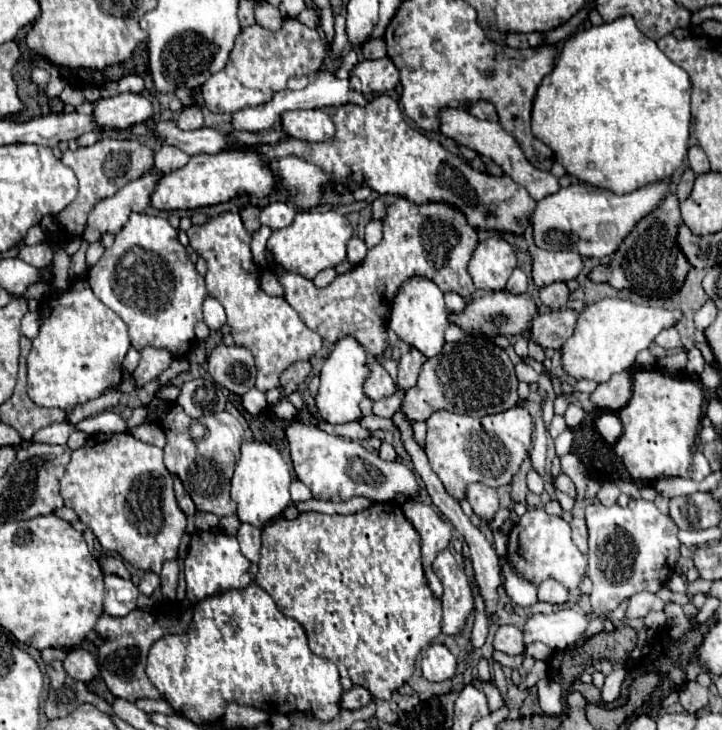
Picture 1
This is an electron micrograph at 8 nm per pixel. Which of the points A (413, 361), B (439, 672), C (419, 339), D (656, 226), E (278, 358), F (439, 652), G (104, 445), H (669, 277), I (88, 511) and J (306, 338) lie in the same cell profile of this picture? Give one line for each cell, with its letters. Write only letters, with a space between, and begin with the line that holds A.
A
B F
C
D H
E J
G I

